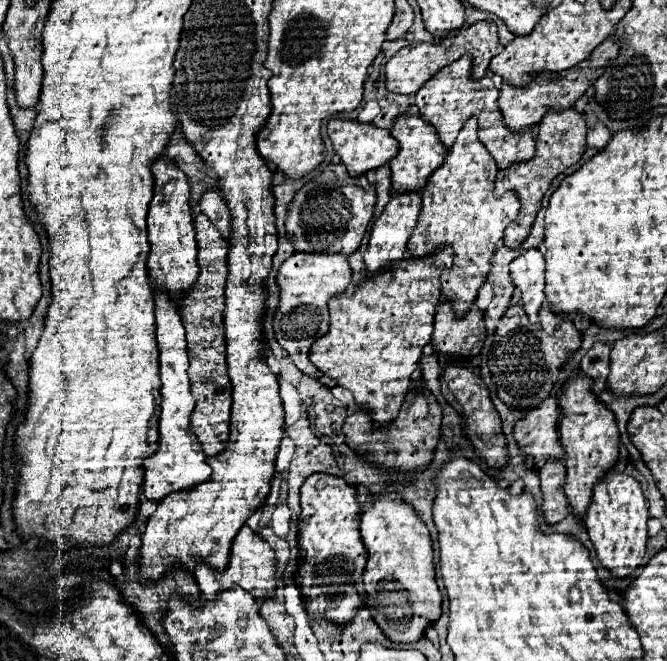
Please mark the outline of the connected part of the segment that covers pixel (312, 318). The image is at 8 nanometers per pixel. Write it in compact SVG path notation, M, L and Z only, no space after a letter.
M294 254L290 256L276 276L280 288L280 304L274 312L274 336L276 342L288 352L290 360L298 366L300 372L320 378L318 368L308 360L310 346L322 338L330 328L328 318L328 300L336 294L344 294L352 280L352 270L346 256L338 254Z

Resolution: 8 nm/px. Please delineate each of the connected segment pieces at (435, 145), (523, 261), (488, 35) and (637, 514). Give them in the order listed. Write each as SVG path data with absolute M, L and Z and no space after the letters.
M400 116L392 128L392 136L400 144L400 152L396 158L390 160L392 168L392 190L396 194L402 192L420 192L426 184L432 172L444 162L446 148L440 144L440 138L436 136L436 130L426 124L426 120L420 120L420 116Z
M526 250L510 264L512 284L522 294L522 306L532 324L538 320L538 310L545 301L545 259L540 250Z
M476 22L472 26L460 28L458 32L446 36L440 42L418 42L412 46L402 48L400 52L396 52L390 62L386 64L386 88L388 92L394 94L416 94L418 88L430 80L440 68L448 66L450 62L458 60L464 54L470 54L472 60L472 80L480 80L486 74L486 68L492 60L492 56L496 56L498 50L498 32L496 26L492 22Z
M612 470L600 484L594 488L592 504L586 512L584 526L588 530L590 542L596 548L596 556L600 564L614 572L620 568L638 568L642 566L642 558L646 554L646 540L648 540L648 504L642 494L640 484L626 474Z

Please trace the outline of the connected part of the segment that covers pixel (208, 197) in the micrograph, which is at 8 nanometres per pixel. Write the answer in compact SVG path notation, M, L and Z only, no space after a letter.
M216 190L204 192L204 196L202 196L202 200L200 200L200 212L202 212L204 216L208 216L208 220L212 220L212 224L220 230L222 238L230 240L230 236L232 236L230 210L228 210L224 198L222 198Z

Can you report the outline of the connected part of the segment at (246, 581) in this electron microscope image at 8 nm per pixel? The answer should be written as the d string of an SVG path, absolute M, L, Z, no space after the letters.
M244 526L236 540L232 542L232 556L230 556L230 564L224 572L212 572L212 568L208 566L196 566L194 578L202 590L202 594L206 596L206 600L214 600L220 592L230 590L234 586L250 592L256 600L266 600L266 598L274 598L274 590L276 590L276 554L270 548L270 544L266 540L262 540L258 534L254 534L248 526Z

